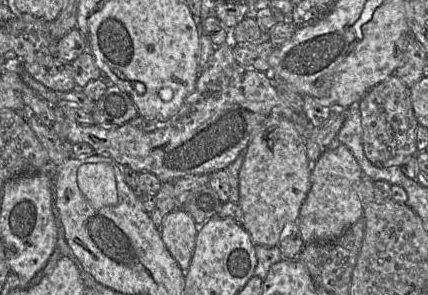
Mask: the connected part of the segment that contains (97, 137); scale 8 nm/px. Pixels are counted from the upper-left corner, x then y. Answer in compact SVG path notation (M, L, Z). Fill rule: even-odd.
M227 44L217 48L204 70L200 72L195 90L186 98L180 110L166 121L149 121L139 115L120 127L103 127L95 124L83 126L67 117L61 107L55 108L56 121L61 124L59 136L69 143L87 143L93 147L95 154L110 158L118 165L129 166L139 174L153 173L162 182L225 170L247 148L261 124L270 115L281 115L300 126L306 133L312 128L303 113L294 111L282 100L273 84L270 71L261 72L244 67L235 59L233 48Z

